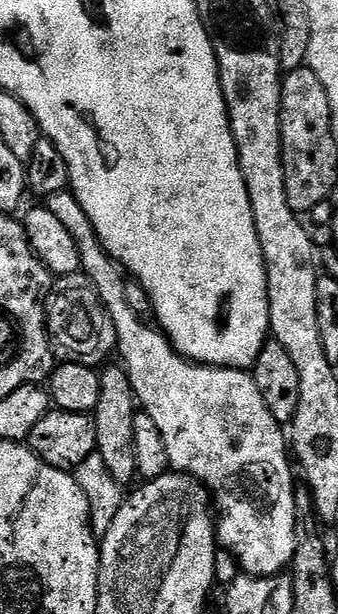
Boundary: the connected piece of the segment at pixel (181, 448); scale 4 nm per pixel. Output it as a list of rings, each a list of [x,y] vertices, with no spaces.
[[[70,189],[51,194],[45,205],[73,236],[79,252],[79,269],[97,288],[101,300],[111,317],[117,332],[117,358],[133,384],[135,401],[142,413],[157,424],[161,437],[165,440],[172,471],[188,474],[206,486],[212,496],[217,511],[217,542],[239,561],[242,573],[258,578],[268,578],[282,574],[288,569],[297,552],[297,532],[295,531],[295,488],[297,479],[291,475],[293,462],[289,457],[289,438],[284,427],[273,420],[261,392],[257,392],[254,377],[247,370],[231,370],[227,366],[205,366],[202,362],[192,362],[178,354],[162,330],[142,322],[129,305],[125,292],[128,275],[122,266],[108,254],[101,244],[85,208]]]

